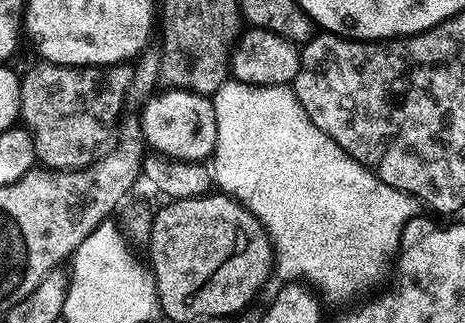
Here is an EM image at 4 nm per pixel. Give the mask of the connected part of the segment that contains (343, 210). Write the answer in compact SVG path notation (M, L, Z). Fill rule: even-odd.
M231 78L214 92L213 103L217 118L217 142L214 153L209 160L209 169L214 177L214 187L220 193L224 193L243 204L255 216L255 219L263 224L274 249L274 271L284 281L306 282L324 301L326 301L325 299L332 300L335 304L347 304L350 300L357 299L362 292L369 291L374 284L381 283L383 275L387 272L387 267L390 264L392 267L393 257L399 251L399 240L403 237L403 228L417 215L415 197L381 182L381 178L374 176L367 167L361 162L357 162L345 149L337 146L337 142L333 142L333 138L329 138L329 134L325 134L325 130L317 127L313 118L309 118L309 114L305 114L301 102L297 102L294 87L286 84L253 86L252 84L242 84L240 80Z

